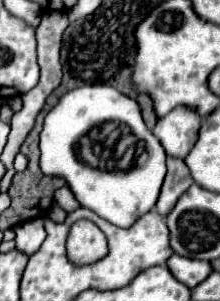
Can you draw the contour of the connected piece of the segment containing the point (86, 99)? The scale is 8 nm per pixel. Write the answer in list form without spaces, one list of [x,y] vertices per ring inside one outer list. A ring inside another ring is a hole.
[[[105,84],[81,86],[81,88],[67,92],[57,102],[57,106],[45,116],[39,148],[41,148],[41,170],[45,174],[63,176],[81,206],[91,208],[95,214],[99,214],[107,222],[121,226],[121,228],[125,226],[129,228],[139,216],[143,216],[155,206],[165,172],[167,172],[165,150],[161,142],[153,136],[153,132],[145,126],[141,106],[127,94],[119,92],[113,86],[105,86]],[[121,126],[125,128],[129,126],[131,132],[139,140],[145,140],[143,148],[149,146],[149,158],[147,158],[147,148],[143,150],[143,160],[141,160],[143,166],[135,166],[133,170],[127,170],[117,164],[119,162],[119,158],[115,158],[117,136],[111,138],[109,130],[117,130]],[[75,146],[77,146],[77,152],[75,152]],[[91,152],[99,158],[99,164],[97,162],[89,164],[85,160],[85,158],[91,158]],[[101,168],[109,168],[109,170],[101,170]]]

